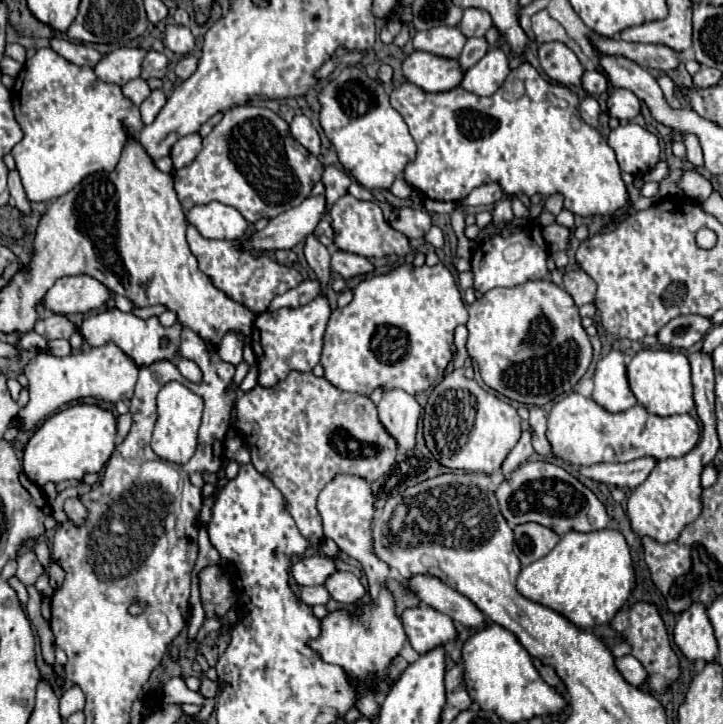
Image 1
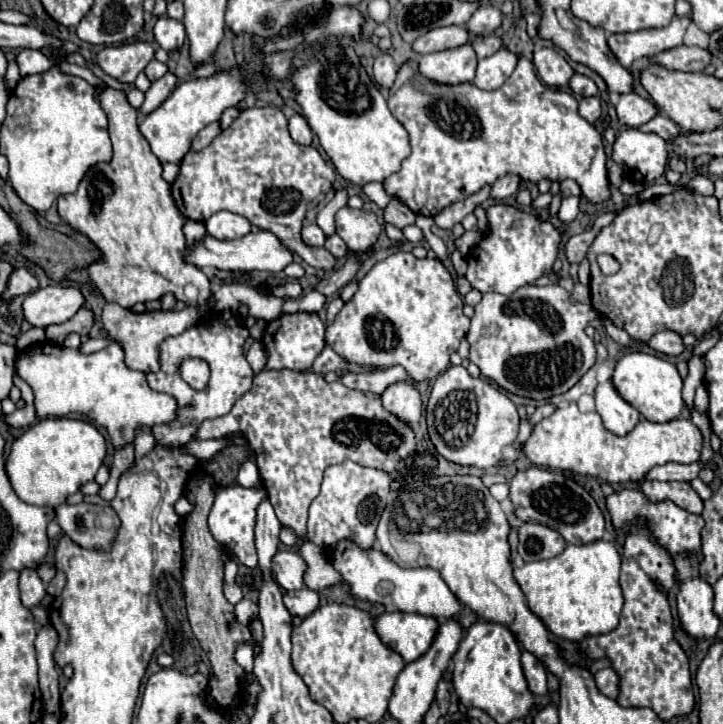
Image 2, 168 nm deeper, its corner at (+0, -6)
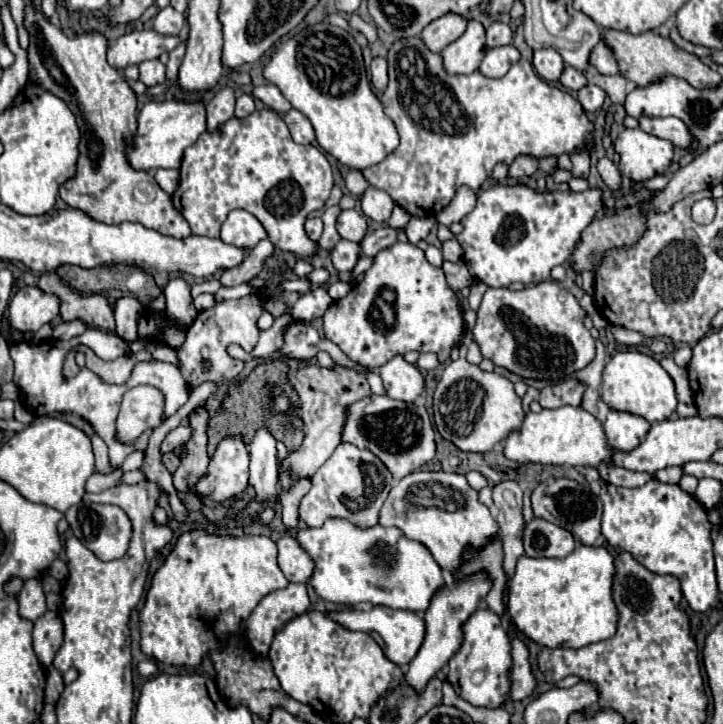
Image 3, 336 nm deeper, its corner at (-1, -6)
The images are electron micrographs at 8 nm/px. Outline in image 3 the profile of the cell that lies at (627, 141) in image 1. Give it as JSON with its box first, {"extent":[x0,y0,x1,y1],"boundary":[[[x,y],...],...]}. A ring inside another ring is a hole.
{"extent":[614,128,674,182],"boundary":[[[626,128],[620,132],[614,148],[620,154],[618,168],[622,176],[634,182],[644,182],[664,174],[674,156],[674,146],[668,140],[656,138],[640,128]]]}

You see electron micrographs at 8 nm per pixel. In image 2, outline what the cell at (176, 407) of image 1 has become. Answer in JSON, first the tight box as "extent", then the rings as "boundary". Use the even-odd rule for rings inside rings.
{"extent":[15,342,175,450],"boundary":[[[43,342],[17,354],[15,374],[33,388],[39,418],[87,414],[107,430],[115,450],[131,444],[137,430],[175,418],[175,398],[151,392],[145,374],[129,370],[123,364],[123,350],[119,344],[109,344],[99,352],[83,354],[79,348]]]}

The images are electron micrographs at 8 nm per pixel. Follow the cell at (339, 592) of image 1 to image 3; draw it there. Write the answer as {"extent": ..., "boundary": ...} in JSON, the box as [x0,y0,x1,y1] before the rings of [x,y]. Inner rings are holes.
{"extent":[276,536,316,584],"boundary":[[[282,536],[278,538],[276,544],[278,544],[278,566],[282,568],[284,576],[290,582],[308,584],[316,568],[316,564],[312,564],[312,556],[308,556],[308,552],[304,552],[304,548],[300,548],[300,544],[296,544],[296,538],[292,536]]]}

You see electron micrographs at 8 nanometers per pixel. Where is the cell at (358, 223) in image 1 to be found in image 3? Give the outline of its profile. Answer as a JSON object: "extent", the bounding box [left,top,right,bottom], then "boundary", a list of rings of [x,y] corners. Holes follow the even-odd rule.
{"extent":[336,210,368,242],"boundary":[[[342,210],[342,214],[338,216],[336,228],[338,228],[338,234],[350,242],[360,242],[368,232],[366,218],[356,210]]]}

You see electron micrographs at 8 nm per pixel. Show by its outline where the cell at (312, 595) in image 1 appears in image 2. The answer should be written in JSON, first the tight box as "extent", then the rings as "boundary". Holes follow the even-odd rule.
{"extent":[283,588,319,616],"boundary":[[[301,588],[301,590],[291,590],[283,594],[283,604],[289,610],[291,616],[309,616],[311,612],[315,612],[315,608],[319,606],[319,594],[309,590],[309,588]]]}

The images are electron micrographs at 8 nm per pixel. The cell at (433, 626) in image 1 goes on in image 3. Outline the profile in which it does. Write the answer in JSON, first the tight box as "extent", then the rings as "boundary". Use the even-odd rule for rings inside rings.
{"extent":[330,606,426,666],"boundary":[[[374,606],[370,610],[330,612],[330,618],[336,620],[338,624],[342,624],[344,628],[360,630],[360,632],[370,634],[380,644],[380,648],[384,650],[386,658],[392,660],[394,664],[400,664],[400,666],[408,664],[416,656],[416,652],[420,650],[420,644],[424,642],[426,624],[418,614],[408,612],[408,610],[392,610],[392,608],[386,608],[386,606]]]}

